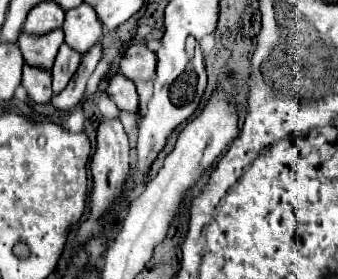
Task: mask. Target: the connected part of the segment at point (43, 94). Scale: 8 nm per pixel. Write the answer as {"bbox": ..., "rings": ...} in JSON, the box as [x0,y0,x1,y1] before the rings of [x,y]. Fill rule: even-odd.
{"bbox":[23,67,53,103],"rings":[[[23,67],[23,87],[27,89],[27,95],[35,103],[49,103],[53,97],[51,91],[51,73],[37,69],[37,67]]]}

